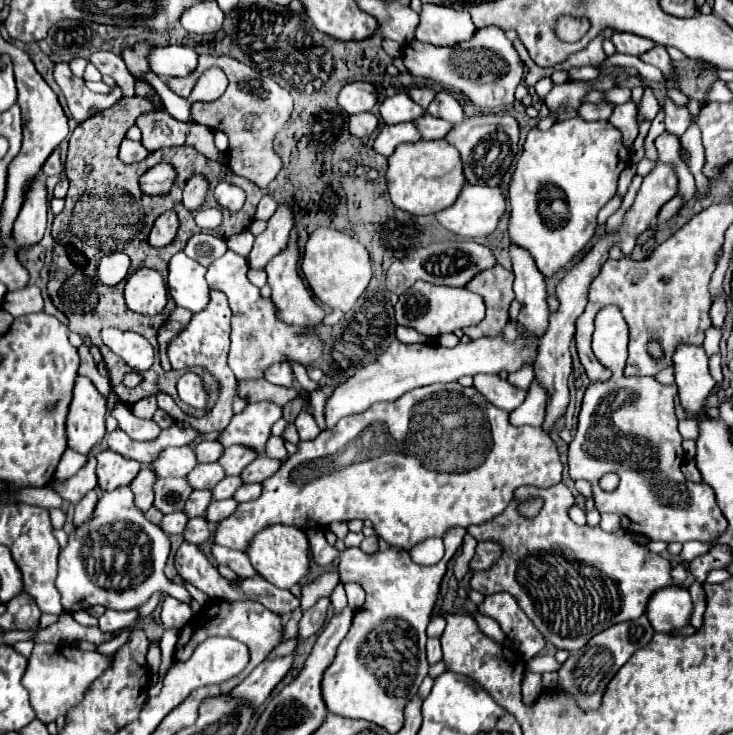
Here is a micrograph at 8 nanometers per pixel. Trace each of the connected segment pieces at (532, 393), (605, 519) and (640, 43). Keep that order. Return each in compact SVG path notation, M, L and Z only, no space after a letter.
M535 379L527 391L524 402L509 415L509 421L511 425L541 427L545 421L545 407L547 407L547 391Z
M601 513L601 523L599 527L603 531L617 531L621 529L621 523L619 523L619 515L613 515L613 513Z
M617 31L617 33L613 33L611 41L615 43L615 47L617 47L617 51L619 51L619 53L635 55L635 57L639 57L639 55L643 55L643 53L647 53L649 49L653 49L653 47L655 47L655 43L653 43L651 39L641 39L639 35L619 33L619 31Z

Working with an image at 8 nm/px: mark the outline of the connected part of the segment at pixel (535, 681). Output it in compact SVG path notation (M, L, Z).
M527 670L522 681L521 692L523 703L527 705L533 703L542 692L540 675Z

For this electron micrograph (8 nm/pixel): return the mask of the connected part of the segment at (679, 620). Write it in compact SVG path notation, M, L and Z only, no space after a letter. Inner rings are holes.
M665 587L651 597L651 605L647 605L647 617L655 631L671 633L675 629L683 629L689 625L693 613L691 597L687 589Z

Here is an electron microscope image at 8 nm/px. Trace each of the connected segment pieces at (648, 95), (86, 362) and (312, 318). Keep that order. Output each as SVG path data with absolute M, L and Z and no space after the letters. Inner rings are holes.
M645 87L645 95L643 95L643 99L641 99L639 107L637 107L637 123L653 121L657 111L659 111L659 103L657 103L655 95L653 95L653 91L649 87Z
M79 347L79 357L81 357L81 365L79 365L79 375L87 375L93 383L99 383L103 377L97 371L97 365L89 353L87 347Z
M291 231L287 251L279 253L271 263L267 263L265 273L267 273L267 285L271 287L271 301L275 303L277 317L287 323L287 325L297 325L297 327L317 327L323 323L325 311L319 307L319 303L313 299L311 291L305 287L303 279L297 273L297 263L299 263L299 251L297 251L297 233Z

